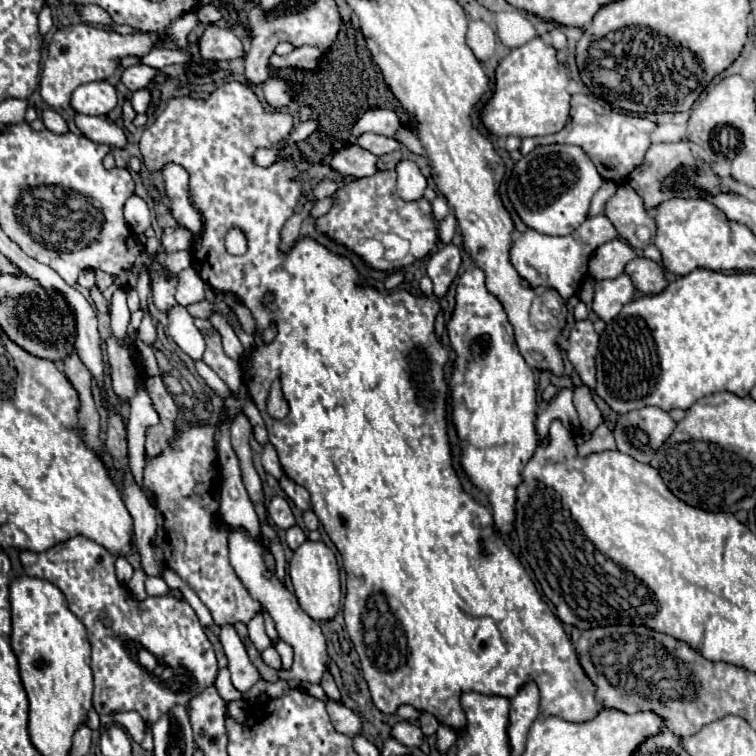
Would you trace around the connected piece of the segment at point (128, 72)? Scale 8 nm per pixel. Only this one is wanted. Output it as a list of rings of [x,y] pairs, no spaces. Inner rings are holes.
[[[133,65],[127,67],[121,75],[121,83],[129,89],[129,91],[137,91],[147,87],[147,83],[153,79],[153,75],[157,73],[157,69],[151,69],[147,65]]]

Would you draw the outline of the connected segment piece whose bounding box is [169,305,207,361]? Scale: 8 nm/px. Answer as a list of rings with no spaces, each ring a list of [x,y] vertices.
[[[177,305],[173,313],[169,313],[169,335],[193,361],[203,359],[203,353],[207,349],[205,339],[199,333],[199,329],[193,325],[193,317],[181,305]]]

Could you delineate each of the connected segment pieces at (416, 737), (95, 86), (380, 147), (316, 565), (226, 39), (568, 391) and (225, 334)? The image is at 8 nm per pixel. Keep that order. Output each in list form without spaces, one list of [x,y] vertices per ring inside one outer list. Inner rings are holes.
[[[409,721],[397,723],[391,731],[391,737],[397,739],[401,745],[407,745],[407,747],[419,747],[423,741],[421,729],[417,725],[411,725]]]
[[[107,81],[85,83],[73,91],[71,107],[85,115],[107,115],[117,107],[117,91]]]
[[[361,133],[359,137],[353,137],[351,139],[353,145],[359,145],[367,151],[371,151],[373,155],[385,155],[385,153],[391,153],[395,149],[401,149],[403,143],[395,137],[385,137],[385,135],[377,135],[377,133]]]
[[[305,541],[291,559],[291,581],[295,595],[301,603],[301,607],[309,613],[315,621],[329,621],[339,613],[341,607],[341,585],[339,585],[339,565],[335,559],[335,553],[323,543],[323,541]]]
[[[213,23],[197,39],[197,47],[199,55],[207,61],[227,61],[243,55],[241,41],[229,29]]]
[[[573,387],[561,389],[549,401],[549,405],[539,413],[539,417],[535,421],[535,427],[537,427],[537,433],[539,433],[541,441],[545,441],[547,431],[549,431],[549,425],[551,425],[553,419],[559,419],[569,431],[575,431],[579,427],[577,411],[575,411],[575,405],[573,405]]]
[[[219,313],[211,315],[211,317],[209,317],[209,321],[211,321],[211,323],[213,323],[213,327],[219,331],[225,353],[227,353],[231,359],[239,361],[239,359],[241,359],[241,355],[243,355],[243,345],[241,345],[241,341],[239,341],[239,337],[235,335],[235,331],[231,329],[231,325],[229,325],[229,323],[225,321],[225,317],[223,317],[223,315],[219,315]]]

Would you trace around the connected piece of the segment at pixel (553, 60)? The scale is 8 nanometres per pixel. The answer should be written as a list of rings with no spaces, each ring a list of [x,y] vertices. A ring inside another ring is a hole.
[[[541,37],[513,49],[495,71],[495,93],[481,113],[483,125],[499,135],[517,137],[537,137],[559,133],[569,121],[569,67],[557,61],[555,47],[547,45]]]

